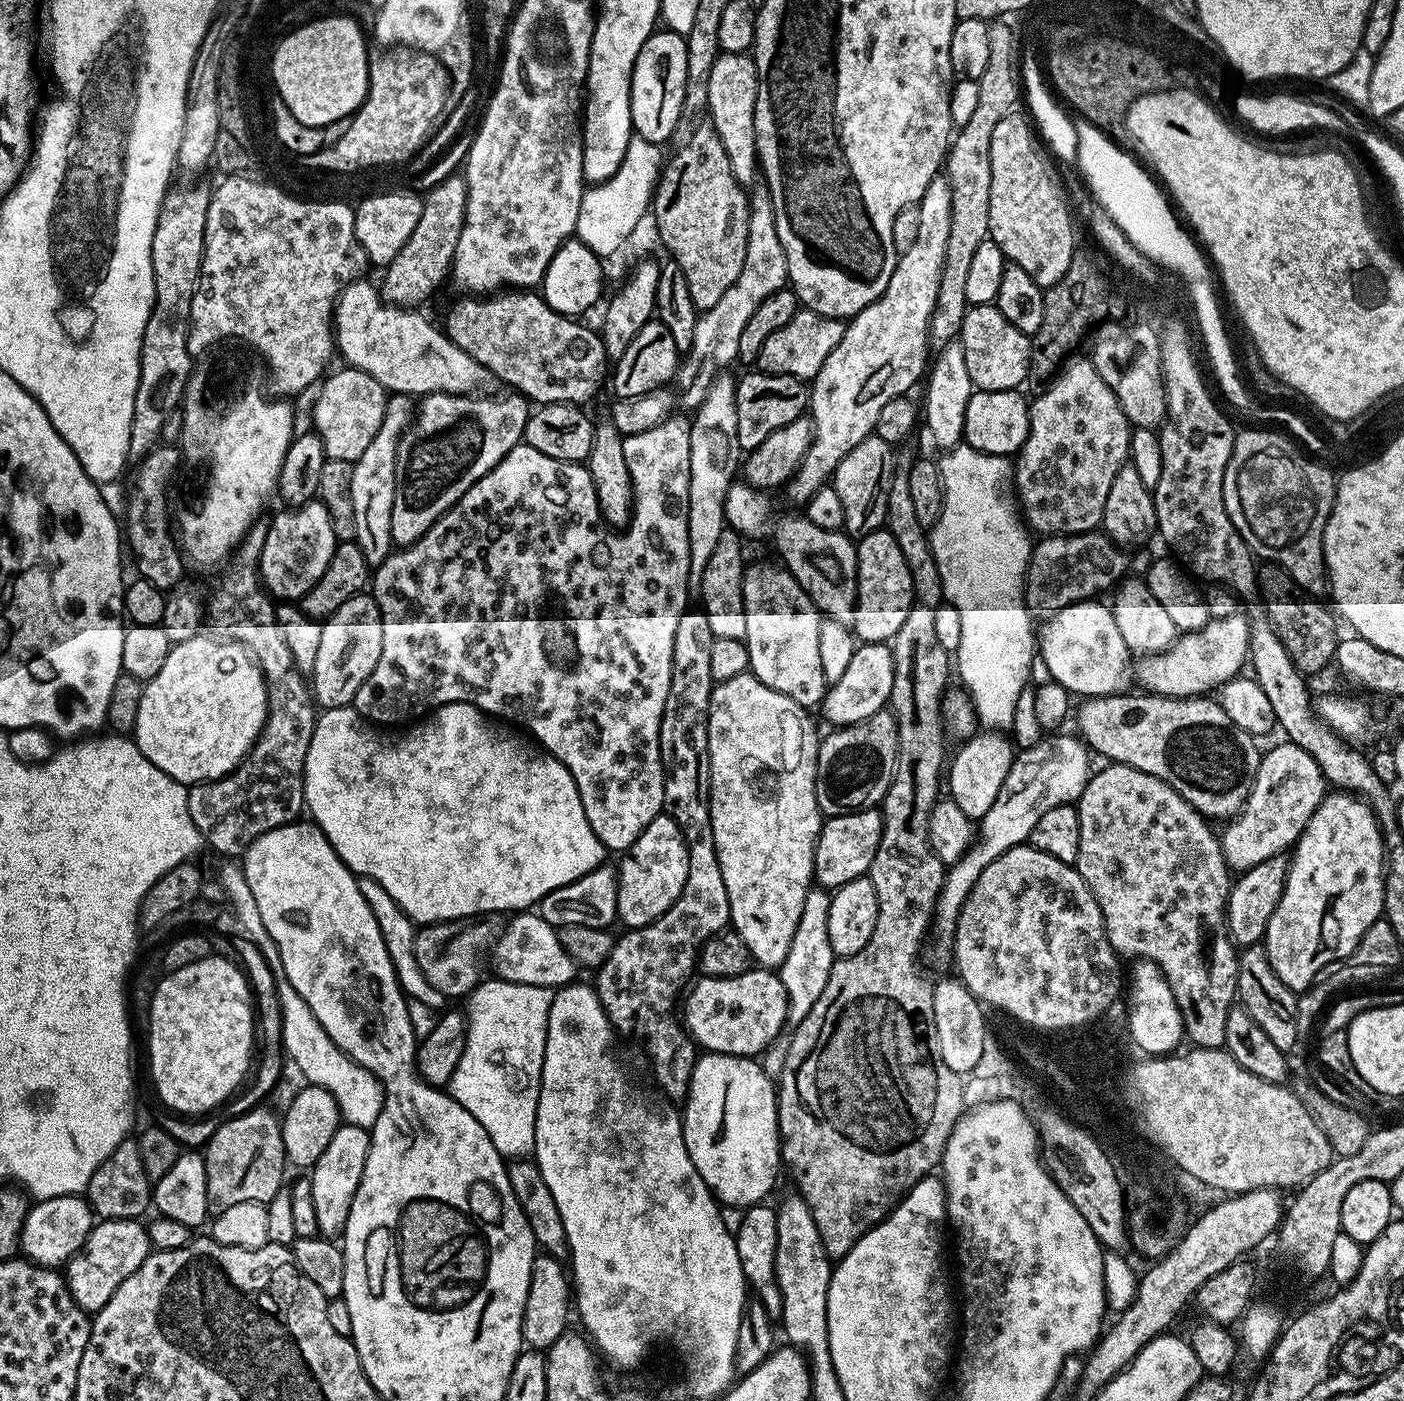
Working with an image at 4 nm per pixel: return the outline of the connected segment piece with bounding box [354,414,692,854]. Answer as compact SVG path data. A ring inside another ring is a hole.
M673 414L667 420L661 421L660 424L654 426L650 430L646 430L642 434L634 434L633 436L623 437L624 453L626 454L626 462L628 469L632 475L632 495L634 497L634 511L630 523L623 530L609 531L602 523L600 515L600 507L596 501L596 491L594 490L594 482L592 475L589 474L587 467L583 463L571 464L565 460L555 460L546 454L542 454L538 450L534 450L523 442L510 449L497 464L494 465L478 482L474 482L474 486L470 486L470 490L466 490L466 494L462 497L454 507L449 508L447 512L443 512L434 523L424 532L424 535L414 543L407 545L403 550L393 550L388 553L381 564L375 569L374 575L370 580L371 595L376 597L376 604L380 608L380 617L382 618L382 654L378 658L378 662L374 666L374 670L366 678L366 682L362 682L362 686L358 690L354 701L354 707L365 720L377 726L396 726L399 720L411 721L413 718L419 717L425 710L435 710L441 704L474 704L481 712L491 714L496 718L504 718L500 716L516 716L516 720L520 724L525 724L532 731L531 739L543 751L549 752L554 759L560 760L566 766L566 770L574 778L574 782L578 786L578 794L582 802L582 810L586 814L586 822L590 822L590 830L594 830L594 834L604 843L605 849L616 851L616 854L623 853L627 850L636 839L642 834L642 830L650 823L650 821L661 815L664 807L664 763L660 760L660 723L662 722L662 714L666 706L666 694L670 684L670 674L672 673L672 647L674 646L674 634L678 626L678 618L682 611L680 599L684 596L684 588L686 589L686 581L688 579L688 567L690 566L690 542L688 541L688 487L690 486L690 430L692 425L687 415Z

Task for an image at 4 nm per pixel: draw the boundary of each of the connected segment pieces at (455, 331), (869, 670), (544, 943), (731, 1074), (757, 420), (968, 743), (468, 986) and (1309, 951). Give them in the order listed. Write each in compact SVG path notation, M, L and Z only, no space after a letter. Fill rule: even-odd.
M501 290L495 294L488 294L481 298L476 294L468 294L463 297L465 300L456 300L448 308L448 313L444 316L444 324L442 323L442 331L445 336L449 336L452 341L459 346L470 358L474 358L474 362L480 364L481 369L493 372L498 379L504 384L509 384L509 389L515 390L519 395L527 398L533 405L543 406L546 404L575 404L584 406L584 403L595 394L600 388L600 382L605 381L604 366L610 362L607 348L604 346L603 335L599 331L596 332L592 328L587 328L584 324L579 324L580 320L571 316L564 316L560 312L553 310L544 297L536 290Z
M861 643L854 658L850 658L850 666L846 666L846 674L842 674L842 678L838 678L838 682L825 691L822 701L824 716L832 726L862 722L862 718L870 718L870 714L886 707L892 699L893 686L894 658L891 647L887 643Z
M520 910L511 917L500 937L490 948L490 968L501 980L559 990L577 979L578 966L566 954L560 934L552 925L532 910Z
M710 1051L697 1059L688 1083L688 1095L682 1104L684 1141L690 1162L694 1162L698 1174L702 1174L706 1186L721 1205L741 1210L759 1205L765 1199L763 1196L775 1186L776 1175L782 1172L777 1099L778 1088L773 1077L766 1075L755 1059Z
M752 370L749 376L739 377L736 386L736 405L738 406L738 442L741 449L756 448L774 430L794 422L805 415L810 404L810 392L801 381L792 376L771 376L768 372Z
M980 730L960 744L956 757L951 757L946 768L947 795L962 809L962 814L970 818L979 818L994 806L994 798L998 798L998 790L1002 790L1002 782L1006 782L1006 774L1010 774L1014 747L1007 740L1003 731Z
M445 920L421 927L416 932L416 941L412 947L416 955L415 971L421 972L424 980L446 998L467 997L482 979L480 971L486 968L486 949L490 944L490 936L488 940L486 925L476 923L480 922Z
M1329 791L1291 849L1286 886L1274 914L1270 914L1262 941L1268 951L1270 966L1274 966L1274 974L1282 978L1291 992L1301 994L1307 991L1325 969L1337 962L1347 961L1362 934L1370 930L1375 920L1383 917L1385 871L1384 834L1380 831L1380 823L1376 821L1372 807L1355 794Z

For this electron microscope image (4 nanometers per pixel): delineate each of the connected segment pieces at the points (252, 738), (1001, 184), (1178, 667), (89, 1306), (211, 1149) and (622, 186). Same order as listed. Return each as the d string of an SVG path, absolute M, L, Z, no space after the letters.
M197 634L191 636L189 640L184 640L180 644L172 644L168 649L168 657L158 670L158 674L153 680L144 684L142 702L138 702L138 718L134 729L134 742L140 748L140 753L146 757L151 764L158 766L170 778L179 780L185 786L199 784L210 780L221 780L223 776L233 772L241 760L248 755L252 745L256 743L256 738L260 734L260 729L264 726L264 719L268 717L268 685L264 682L264 673L261 665L255 663L247 648L242 644L228 642L228 645L221 650L220 656L215 656L216 644L208 636Z
M1020 115L1002 118L990 138L988 234L998 250L1002 250L1007 263L1022 266L1036 284L1047 290L1070 270L1070 262L1077 251L1076 236L1072 233L1072 212L1068 209L1064 184L1059 174L1052 172L1052 164L1040 149L1041 141L1029 117Z
M1247 615L1209 619L1204 628L1177 635L1176 641L1157 656L1139 657L1134 664L1135 683L1141 684L1145 693L1173 698L1200 698L1215 693L1245 671L1250 660L1249 642Z
M101 1219L93 1227L84 1245L66 1262L62 1275L68 1282L68 1289L74 1302L89 1314L95 1314L106 1306L106 1302L114 1294L114 1290L150 1254L148 1230L139 1219L135 1220L105 1220Z
M252 1108L217 1126L202 1148L206 1166L206 1194L213 1209L229 1208L238 1202L267 1205L285 1187L284 1147L280 1137L281 1117L268 1108Z
M629 150L610 179L603 180L601 184L593 184L585 191L580 203L575 239L584 243L598 257L614 255L631 238L632 231L640 224L640 219L649 215L661 171L661 165L656 165L654 157Z

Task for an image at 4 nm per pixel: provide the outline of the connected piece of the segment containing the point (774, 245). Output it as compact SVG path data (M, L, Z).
M767 187L750 196L750 211L748 213L748 245L746 246L746 262L742 266L742 274L738 274L738 282L718 298L718 306L705 308L697 315L694 326L694 338L687 348L685 358L679 365L674 377L674 384L680 387L680 404L684 410L695 410L704 401L708 388L718 373L728 363L733 363L738 354L738 338L742 338L742 330L746 322L750 322L750 314L762 306L770 294L785 287L788 280L786 254L778 242L778 234L774 226L774 210L772 199L768 197Z

